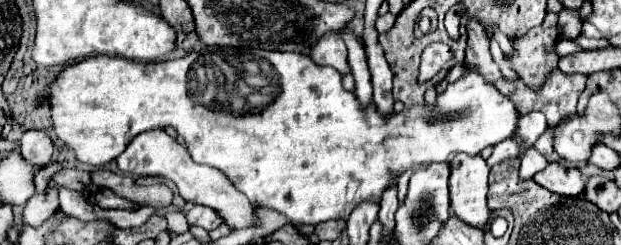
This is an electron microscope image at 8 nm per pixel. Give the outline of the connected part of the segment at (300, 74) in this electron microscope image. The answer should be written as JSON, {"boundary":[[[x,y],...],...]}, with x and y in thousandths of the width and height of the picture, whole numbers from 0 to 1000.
{"boundary":[[[325,192],[325,200],[312,200],[309,216],[303,216],[293,241],[280,241],[280,249],[261,249],[261,257],[216,257],[216,249],[203,249],[196,233],[142,233],[122,265],[106,273],[84,339],[84,388],[81,388],[81,429],[84,429],[84,486],[87,486],[87,518],[90,518],[90,559],[106,584],[119,624],[122,649],[132,665],[142,665],[148,682],[167,682],[171,665],[184,657],[200,608],[203,592],[232,535],[242,527],[261,527],[261,518],[280,518],[287,535],[287,551],[300,576],[300,600],[306,616],[306,641],[316,665],[325,673],[338,673],[354,690],[357,706],[364,706],[364,722],[377,747],[377,763],[383,780],[390,780],[403,829],[409,845],[435,845],[451,861],[454,878],[461,878],[464,894],[470,894],[473,910],[483,918],[512,918],[519,902],[531,902],[531,894],[554,894],[564,886],[564,869],[573,853],[573,771],[576,771],[576,837],[586,820],[599,820],[599,829],[612,829],[615,788],[622,780],[622,763],[628,763],[651,698],[667,690],[667,682],[689,682],[696,665],[718,665],[721,641],[731,624],[754,624],[754,633],[770,633],[776,608],[783,600],[795,600],[805,576],[824,567],[831,559],[831,518],[834,518],[834,445],[831,429],[815,404],[792,339],[783,339],[783,322],[760,282],[757,265],[750,265],[750,249],[744,257],[750,298],[725,339],[718,355],[715,380],[709,380],[702,396],[702,429],[689,429],[683,420],[670,420],[660,445],[651,437],[651,453],[644,461],[631,461],[628,478],[615,469],[612,453],[605,453],[605,437],[589,445],[586,429],[576,429],[576,404],[570,396],[570,380],[557,371],[551,355],[551,306],[538,282],[538,273],[519,273],[509,265],[496,224],[483,224],[483,216],[451,216],[451,208],[393,208],[383,192]]]}

